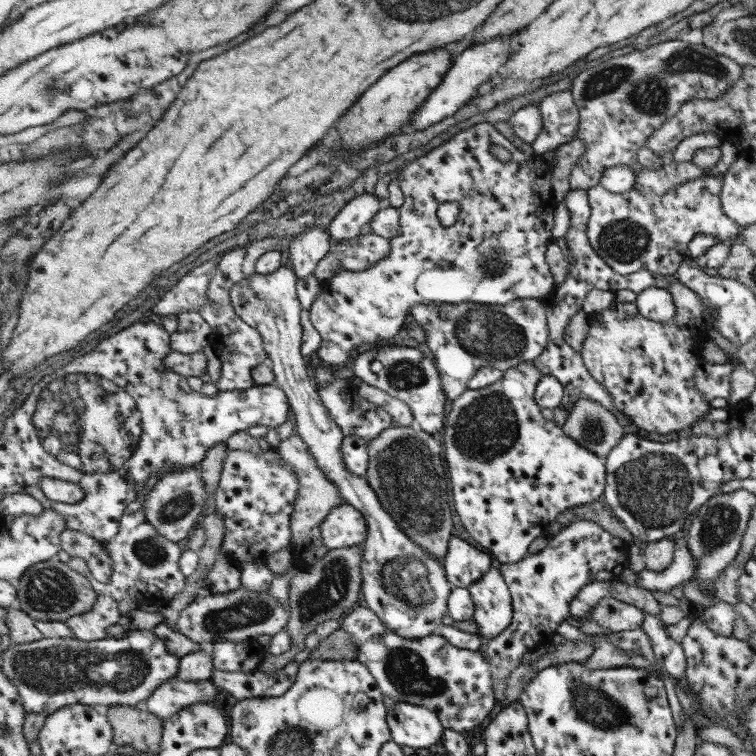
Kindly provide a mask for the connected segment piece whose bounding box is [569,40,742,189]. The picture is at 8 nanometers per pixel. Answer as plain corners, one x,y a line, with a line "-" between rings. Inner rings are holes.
672,40
589,65
574,80
573,96
580,110
578,136
585,144
583,157
575,163
570,189
600,185
603,173
615,165
633,165
636,152
683,103
693,99
717,99
741,75
742,67
702,44
-
699,84
699,89
695,87

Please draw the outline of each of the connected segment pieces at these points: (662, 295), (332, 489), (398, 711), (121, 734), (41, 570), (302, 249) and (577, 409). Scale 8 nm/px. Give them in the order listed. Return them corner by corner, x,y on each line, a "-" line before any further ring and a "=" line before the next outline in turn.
649,287
636,294
634,302
638,312
650,321
658,321
659,324
674,322
677,309
671,293
663,288
=
290,436
277,448
278,454
293,466
295,474
299,476
299,498
295,506
294,515
291,518
291,530
293,532
293,571
307,570
317,561
326,558
330,554
330,549
323,544
322,523
339,506
347,502
347,498
339,492
339,486
334,484
329,476
323,474
321,466
317,464
317,459
312,456
308,445
301,437
=
398,702
388,710
387,720
392,739
413,749
435,746
446,730
438,712
423,705
=
115,705
105,712
113,725
114,742
118,746
135,745
151,754
160,754
166,720
129,705
=
56,558
37,563
28,568
19,581
17,606
37,621
64,621
89,612
98,601
93,581
73,570
70,564
=
309,227
291,239
287,257
297,278
316,274
317,267
333,248
331,233
325,227
=
579,395
562,428
566,436
601,457
608,457
623,436
623,428
612,411
590,397

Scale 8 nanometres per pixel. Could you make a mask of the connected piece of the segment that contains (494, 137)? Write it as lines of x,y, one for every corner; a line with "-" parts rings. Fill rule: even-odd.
483,121
459,131
449,140
444,141
442,145
438,147
435,146
433,150
425,153
425,156
420,156
413,162
406,164
403,169
396,173
395,177
398,179
406,197
404,205
399,209
401,231
399,231
399,235
390,240
392,246
391,255
385,259
381,259
381,261
375,263
373,267
367,270
352,271
343,269
343,271
337,271
335,277
328,282
321,281
321,294
317,295
317,299
315,299
313,307
311,307
311,321
313,321
313,324
322,336
321,348
319,348
316,357
323,362
323,368
315,368
312,381
318,388
325,388
338,379
335,372
338,371
339,367
345,367
347,365
347,352
349,352
349,356
351,356
355,350
372,347
374,344
379,344
381,340
387,340
389,342
401,341
404,325
410,320
411,310
417,306
417,304
445,303
458,305
473,302
505,306
519,299
543,300
544,297
555,289
556,280
550,264
547,262
547,248
555,242
555,212
558,210
560,202
554,195
554,164
546,162
545,157
537,153
533,153
530,156
522,150
519,150
509,138
496,129
494,124
-
493,146
503,146
512,155
511,160
507,163
501,162
501,160
491,152
-
443,202
458,202
460,204
460,212
456,222
450,227
441,227
439,225
439,218
437,218
437,208
439,208

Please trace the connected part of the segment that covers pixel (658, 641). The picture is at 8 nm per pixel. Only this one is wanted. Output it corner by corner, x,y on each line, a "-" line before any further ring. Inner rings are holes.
643,612
641,629
647,633
652,644
654,660
661,666
661,670
673,679
684,678
685,656
681,651
680,644
676,643
665,632
666,625
659,617
649,612

